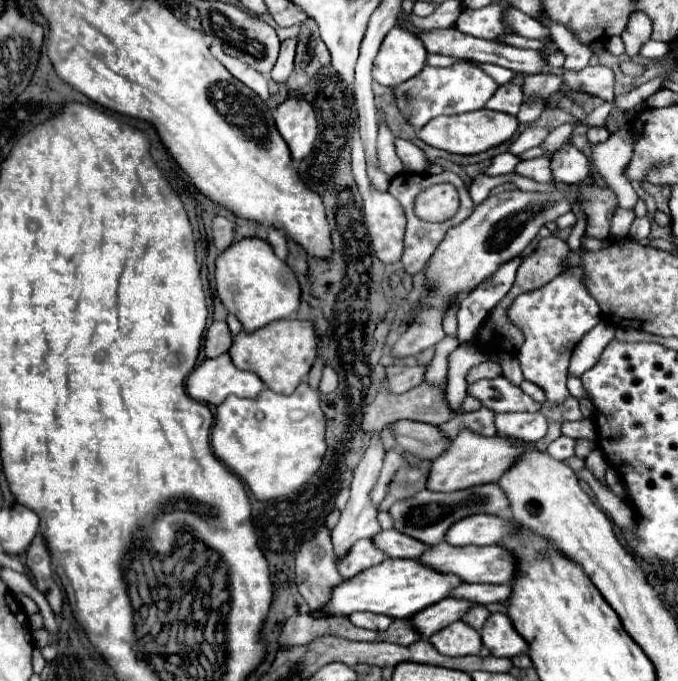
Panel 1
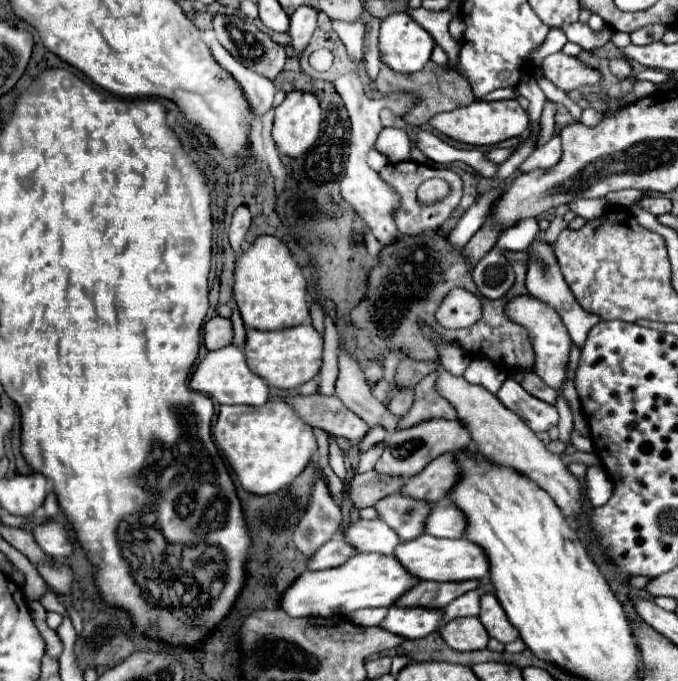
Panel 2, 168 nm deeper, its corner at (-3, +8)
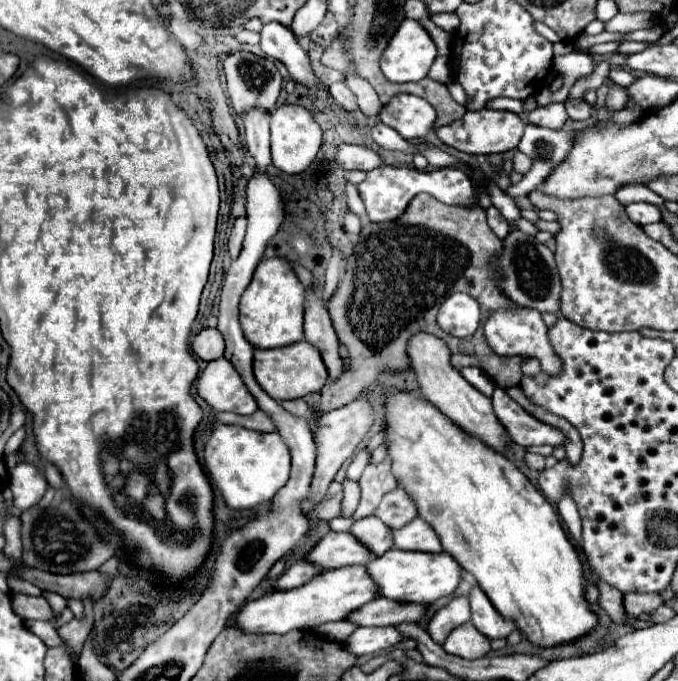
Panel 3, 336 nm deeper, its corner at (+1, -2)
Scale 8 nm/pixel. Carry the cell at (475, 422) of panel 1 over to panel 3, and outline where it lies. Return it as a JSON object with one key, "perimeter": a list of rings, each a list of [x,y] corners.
{"perimeter":[[[390,458],[382,460],[380,464],[368,464],[360,478],[362,498],[354,512],[354,520],[370,516],[378,508],[378,502],[382,500],[382,496],[398,486],[400,482],[394,480],[394,474],[390,470]]]}

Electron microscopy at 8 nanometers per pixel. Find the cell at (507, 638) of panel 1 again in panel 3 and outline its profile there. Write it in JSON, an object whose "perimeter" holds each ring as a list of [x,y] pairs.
{"perimeter":[[[478,586],[472,588],[470,592],[470,608],[472,608],[472,624],[476,626],[478,632],[482,632],[490,640],[508,638],[516,630],[516,624],[502,618],[490,604],[488,596]]]}

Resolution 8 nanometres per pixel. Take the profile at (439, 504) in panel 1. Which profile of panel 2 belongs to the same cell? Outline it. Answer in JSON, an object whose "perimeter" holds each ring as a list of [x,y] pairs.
{"perimeter":[[[390,494],[378,504],[374,504],[378,518],[384,520],[400,540],[412,540],[422,534],[422,520],[426,520],[426,512],[430,512],[430,504],[410,500],[406,496]]]}

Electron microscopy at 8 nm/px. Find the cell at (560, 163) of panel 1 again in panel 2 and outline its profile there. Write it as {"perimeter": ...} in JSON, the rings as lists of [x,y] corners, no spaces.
{"perimeter":[[[554,136],[546,144],[536,146],[532,150],[532,154],[520,164],[520,170],[522,172],[532,172],[536,168],[552,168],[554,164],[558,164],[560,156],[562,156],[562,146],[560,146],[558,136]]]}

